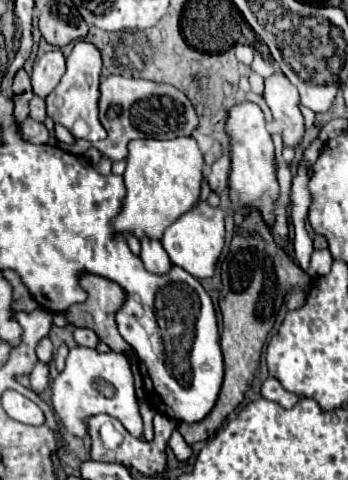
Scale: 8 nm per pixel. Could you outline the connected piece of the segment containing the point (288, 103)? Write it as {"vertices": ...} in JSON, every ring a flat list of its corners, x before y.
{"vertices":[[283,72,271,74,265,78,263,98,267,100,267,106,271,108,273,118,285,124,283,128,285,146,297,148,301,144,305,126,303,126,303,116,299,112,299,94,295,86,287,80]]}

